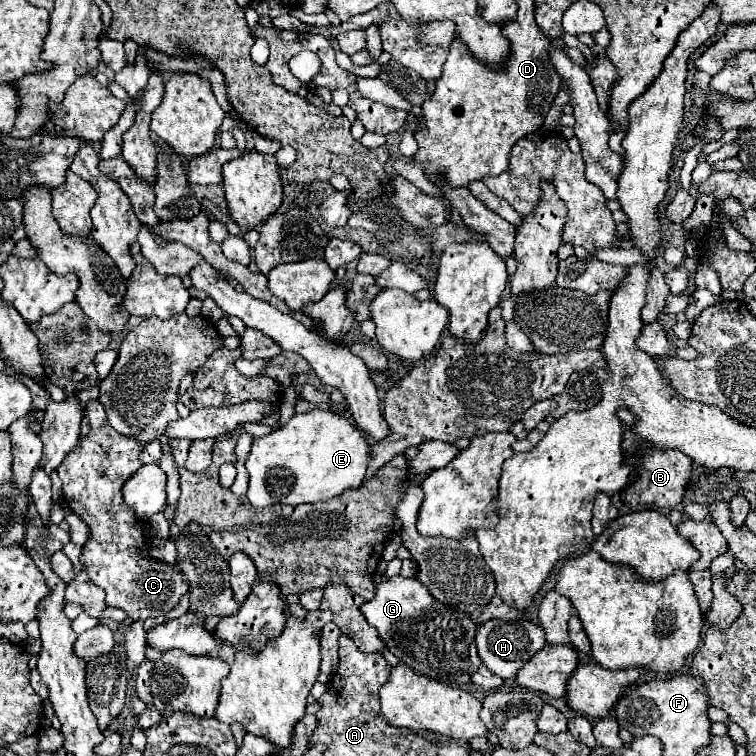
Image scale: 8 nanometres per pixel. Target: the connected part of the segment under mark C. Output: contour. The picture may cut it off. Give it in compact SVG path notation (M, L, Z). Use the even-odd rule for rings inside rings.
M98 398L86 402L86 418L90 422L88 436L66 456L62 466L58 466L66 504L90 528L90 538L82 548L80 560L86 564L90 580L106 590L108 606L126 610L132 620L166 616L180 598L188 594L188 582L178 564L166 564L164 560L142 554L150 532L146 524L128 510L122 498L122 484L142 466L142 442L118 434L108 424L106 410Z

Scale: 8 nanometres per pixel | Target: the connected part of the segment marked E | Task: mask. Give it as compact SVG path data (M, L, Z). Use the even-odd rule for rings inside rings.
M314 408L306 414L294 414L282 428L252 440L252 452L246 456L250 474L246 496L256 508L330 500L348 488L358 488L366 476L368 462L370 444L366 434L332 410Z

